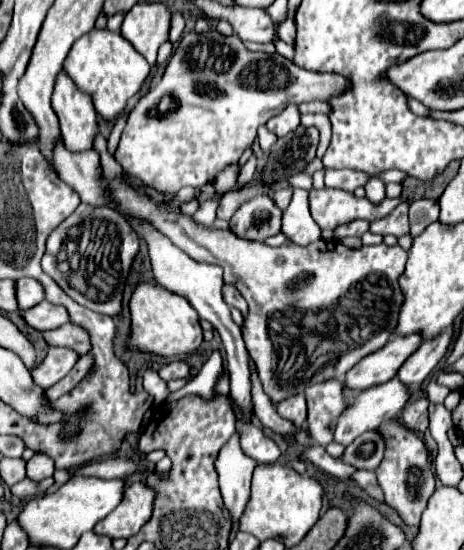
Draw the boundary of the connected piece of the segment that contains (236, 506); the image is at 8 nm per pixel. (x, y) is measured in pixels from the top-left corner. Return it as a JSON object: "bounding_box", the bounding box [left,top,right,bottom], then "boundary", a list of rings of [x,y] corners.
{"bounding_box":[215,434,257,524],"boundary":[[[235,434],[223,446],[223,452],[219,452],[219,460],[215,462],[215,466],[219,472],[219,488],[225,500],[225,508],[231,516],[231,522],[237,524],[249,502],[251,474],[257,462],[243,454],[239,446],[239,434]]]}

